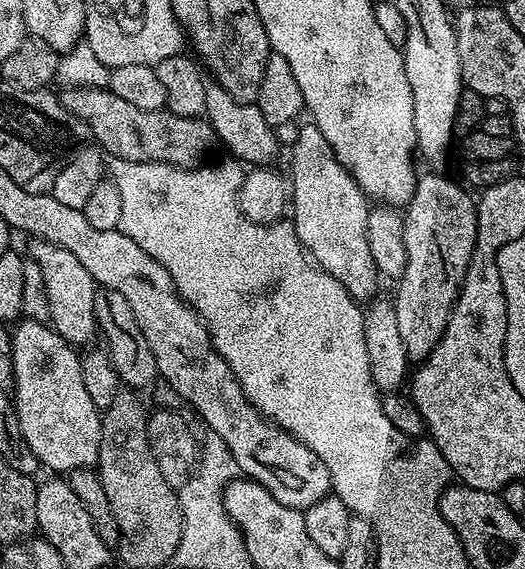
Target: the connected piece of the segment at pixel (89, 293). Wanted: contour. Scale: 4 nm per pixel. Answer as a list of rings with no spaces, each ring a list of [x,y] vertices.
[[[40,240],[30,241],[28,257],[39,264],[43,271],[43,284],[47,288],[47,300],[51,304],[51,316],[49,322],[59,336],[74,348],[85,348],[98,333],[97,321],[95,320],[95,292],[98,287],[95,285],[93,277],[75,260],[67,248],[59,248],[50,242]]]

